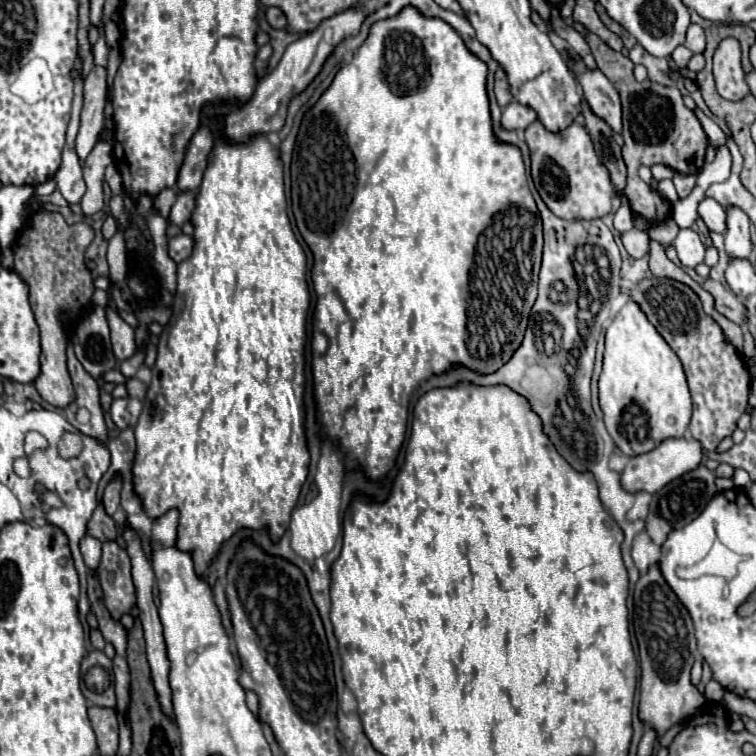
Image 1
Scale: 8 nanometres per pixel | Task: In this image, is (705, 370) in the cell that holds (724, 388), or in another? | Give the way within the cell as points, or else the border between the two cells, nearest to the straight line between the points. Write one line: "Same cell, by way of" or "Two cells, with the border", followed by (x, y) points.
Same cell, by way of (716, 381)

